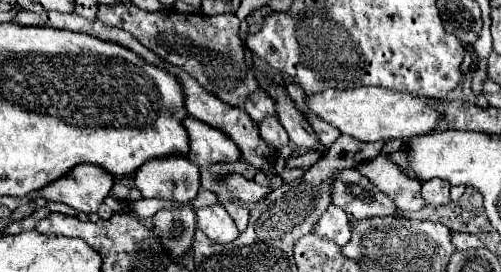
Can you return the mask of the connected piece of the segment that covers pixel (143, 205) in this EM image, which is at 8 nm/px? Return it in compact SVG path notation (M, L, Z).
M140 199L140 201L126 201L130 211L140 215L140 217L154 217L154 213L162 207L168 207L168 201L160 201L160 199Z

